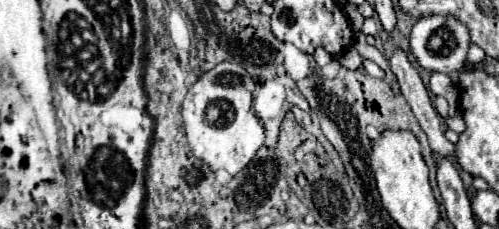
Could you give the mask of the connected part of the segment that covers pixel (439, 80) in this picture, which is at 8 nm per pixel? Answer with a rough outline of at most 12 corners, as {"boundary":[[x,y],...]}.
{"boundary":[[432,74],[428,88],[444,96],[450,114],[460,112],[458,94],[452,90],[448,74]]}

